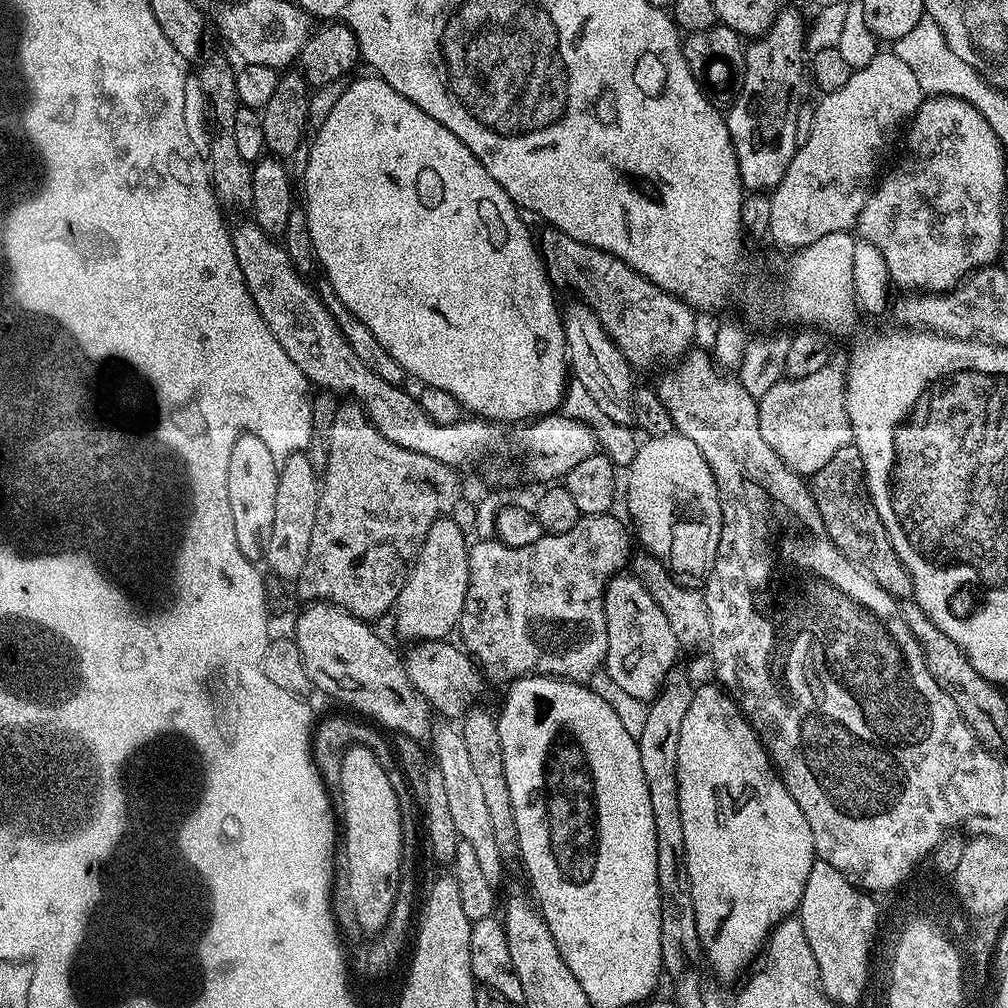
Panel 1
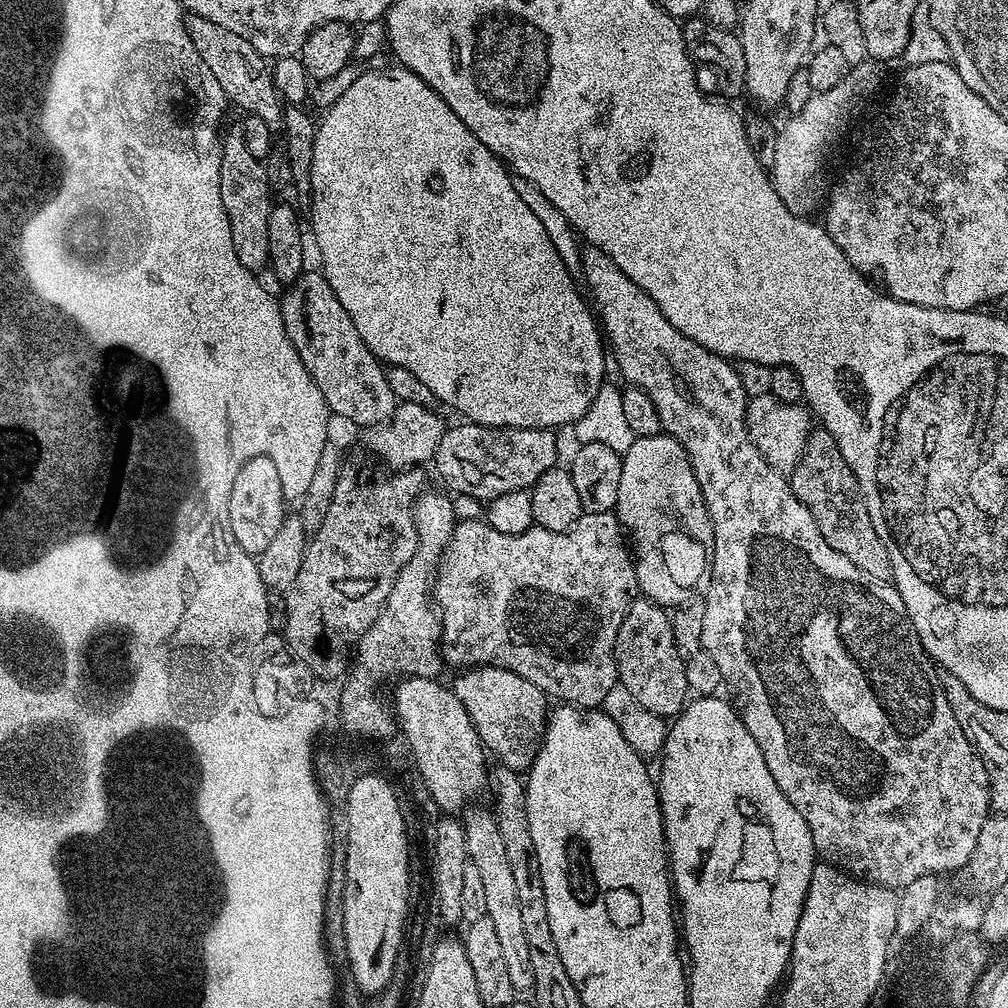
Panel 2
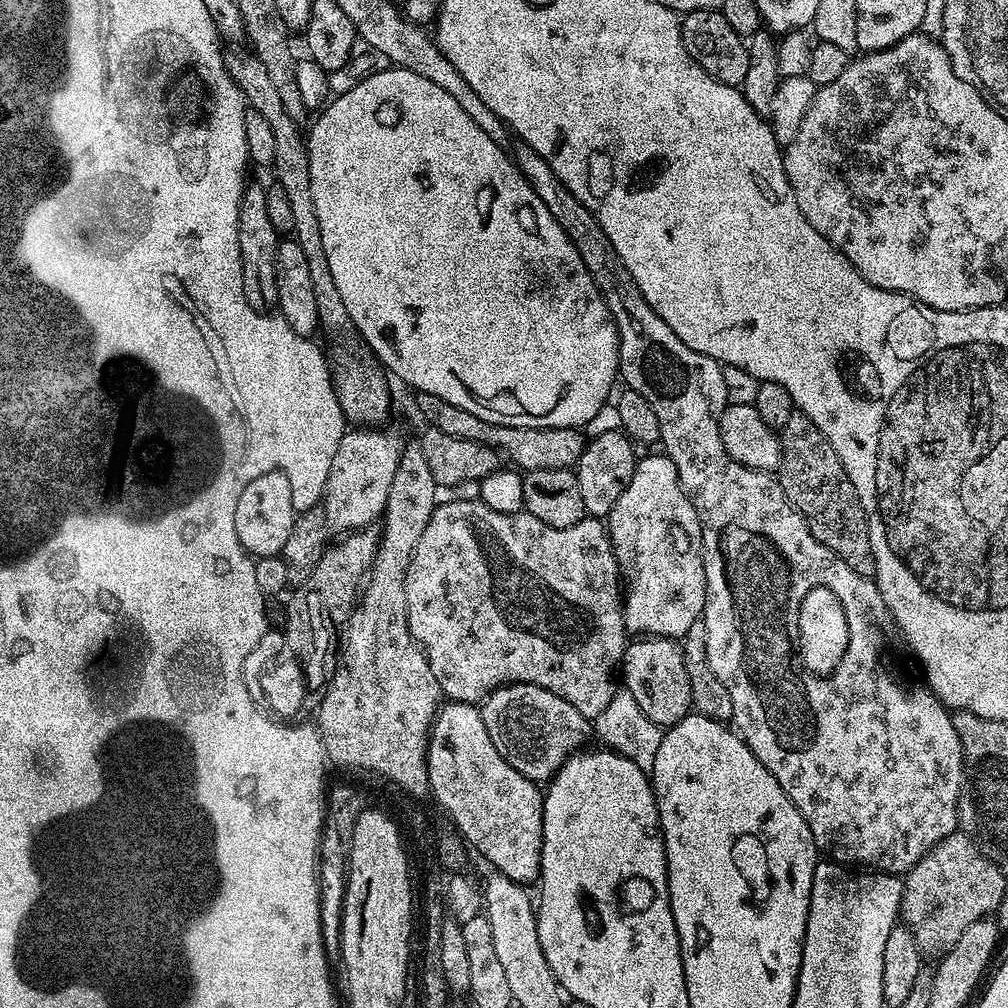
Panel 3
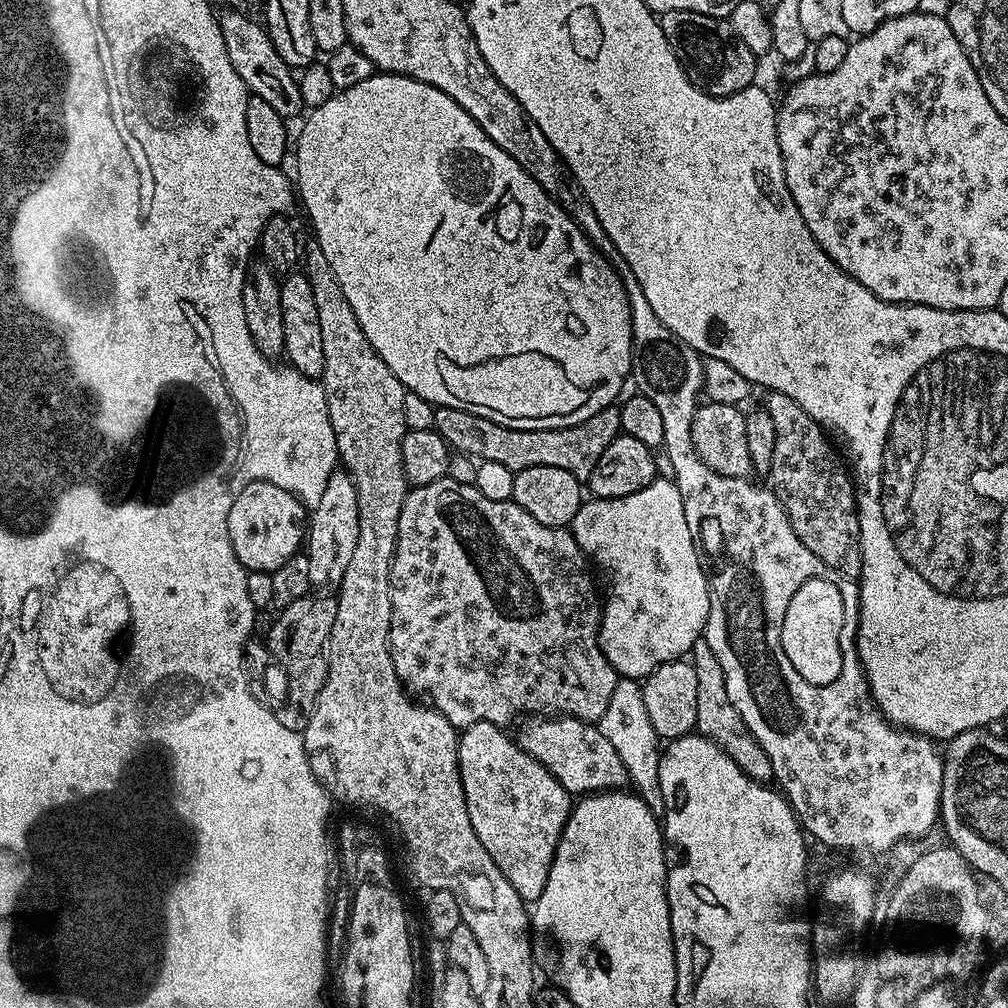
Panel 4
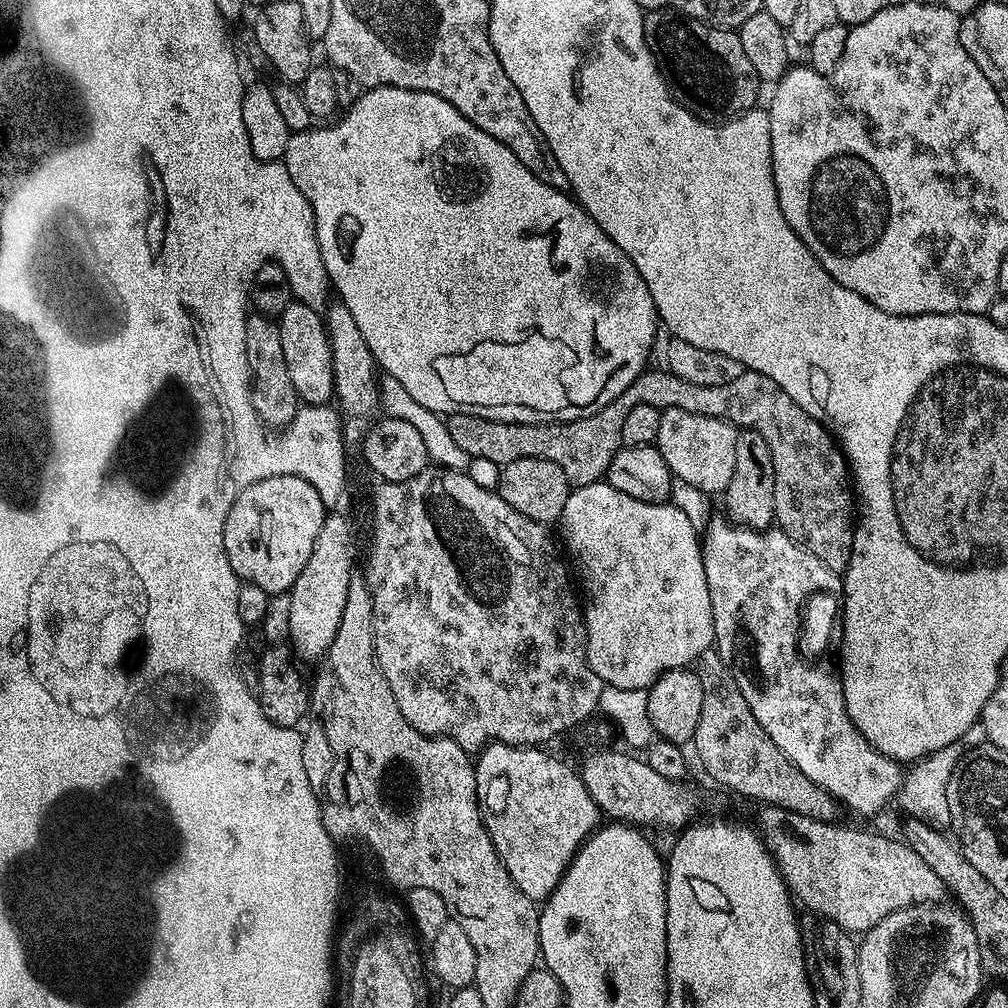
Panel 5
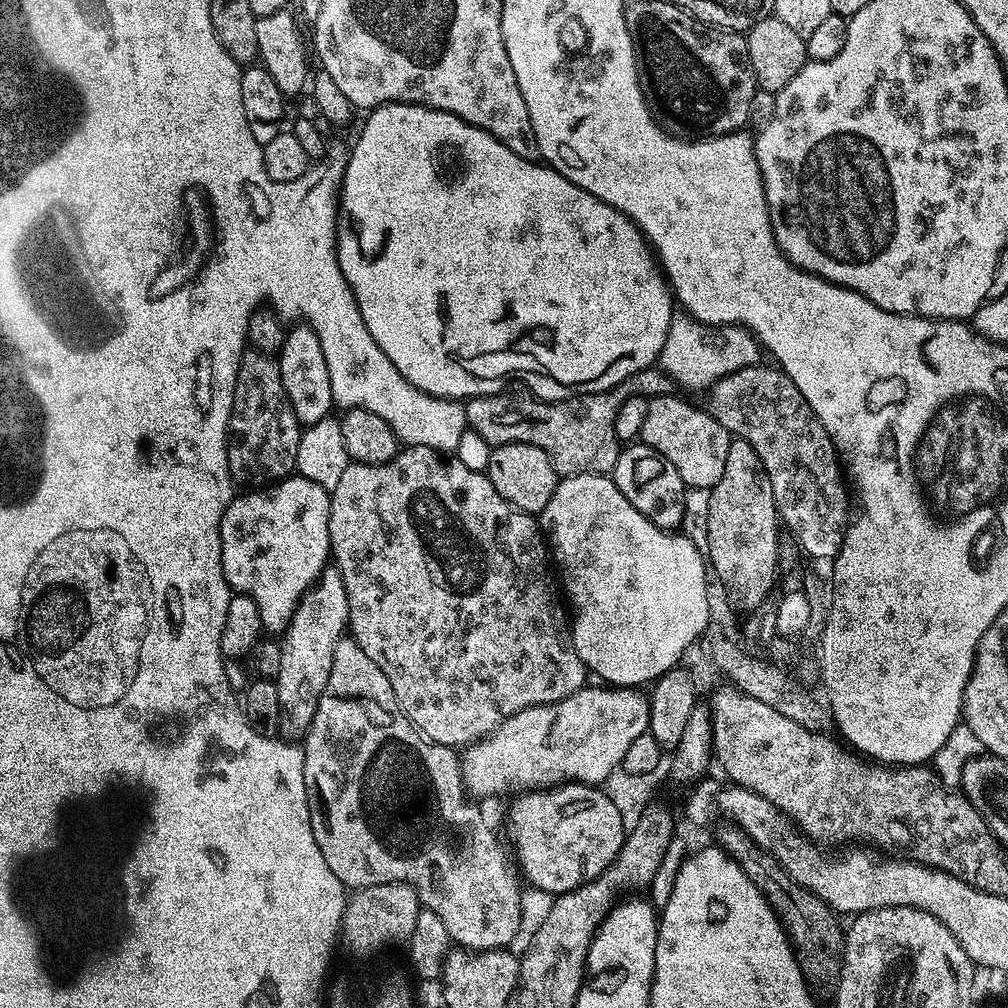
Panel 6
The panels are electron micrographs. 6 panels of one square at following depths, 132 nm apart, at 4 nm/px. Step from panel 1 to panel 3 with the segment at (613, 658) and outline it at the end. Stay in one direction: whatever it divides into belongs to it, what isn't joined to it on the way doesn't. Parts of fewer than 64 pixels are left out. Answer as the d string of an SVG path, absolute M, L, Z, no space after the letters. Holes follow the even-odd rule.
M670 636L636 638L625 647L622 661L622 684L634 694L638 706L650 717L650 722L667 730L693 711L690 678L686 674L684 650L679 639Z

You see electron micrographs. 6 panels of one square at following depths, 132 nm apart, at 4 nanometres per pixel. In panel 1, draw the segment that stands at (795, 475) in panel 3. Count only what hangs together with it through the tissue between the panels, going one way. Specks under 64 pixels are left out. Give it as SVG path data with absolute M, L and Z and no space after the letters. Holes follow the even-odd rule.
M855 444L842 446L822 470L810 477L810 487L814 506L818 506L818 514L822 514L822 526L826 526L826 534L834 546L850 561L866 578L870 578L886 594L890 594L898 602L904 602L912 596L912 579L902 566L902 558L892 548L890 538L886 534L886 526L882 526L882 518L878 518L878 510L874 510L874 502L868 493L868 483L864 477L862 454L858 454Z

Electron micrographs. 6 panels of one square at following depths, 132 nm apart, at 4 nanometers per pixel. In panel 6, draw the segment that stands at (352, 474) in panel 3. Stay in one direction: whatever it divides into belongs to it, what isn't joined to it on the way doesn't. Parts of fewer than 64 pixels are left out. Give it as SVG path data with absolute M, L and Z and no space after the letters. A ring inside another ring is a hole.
M335 566L321 572L315 584L305 592L288 627L282 633L280 653L282 666L274 677L278 690L278 702L283 731L296 738L307 733L310 722L314 722L314 710L318 710L318 698L326 690L326 678L330 678L330 666L334 662L336 643L345 635L348 626L348 603L346 586L342 574Z

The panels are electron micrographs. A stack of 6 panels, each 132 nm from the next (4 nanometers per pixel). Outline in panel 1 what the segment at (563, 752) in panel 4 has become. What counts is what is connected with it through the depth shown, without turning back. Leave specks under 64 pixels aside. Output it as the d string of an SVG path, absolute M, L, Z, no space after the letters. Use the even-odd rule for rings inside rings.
M447 639L421 640L413 643L409 647L412 649L403 653L402 659L408 681L428 701L429 709L433 713L440 712L436 714L444 718L460 718L479 701L476 699L484 688L484 680L480 677L481 669L474 663L473 657L463 647L448 643L452 642Z

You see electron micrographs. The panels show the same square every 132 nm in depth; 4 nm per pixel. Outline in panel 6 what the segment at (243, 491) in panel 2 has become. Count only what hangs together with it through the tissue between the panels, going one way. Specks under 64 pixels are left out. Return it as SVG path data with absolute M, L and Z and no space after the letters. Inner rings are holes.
M293 474L267 490L237 495L222 514L222 570L233 593L254 598L264 628L280 634L305 592L330 564L329 489Z

